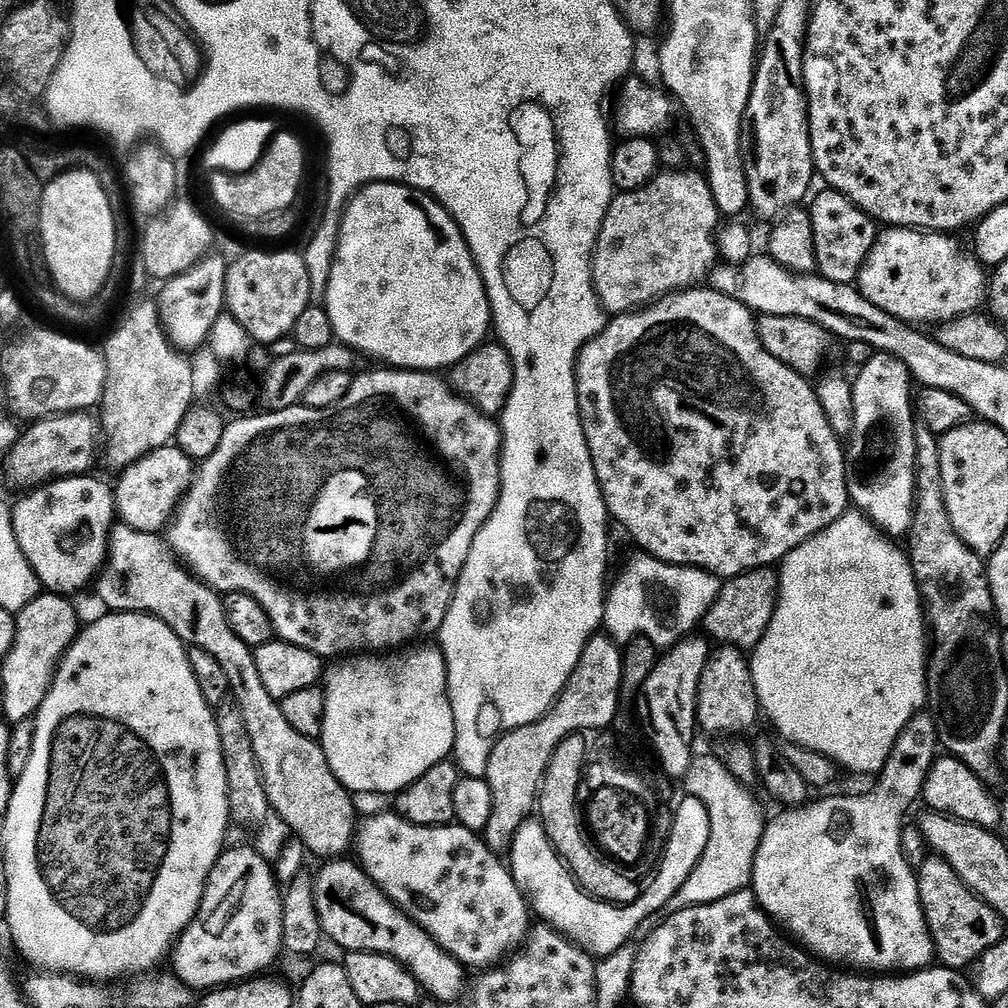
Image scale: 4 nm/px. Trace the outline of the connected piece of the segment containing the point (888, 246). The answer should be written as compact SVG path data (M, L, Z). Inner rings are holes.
M889 227L876 237L876 244L868 252L868 259L858 273L860 293L890 314L911 326L934 324L941 326L956 321L960 316L975 313L986 300L985 265L975 255L964 253L964 248L951 235L942 232L929 232L919 228Z

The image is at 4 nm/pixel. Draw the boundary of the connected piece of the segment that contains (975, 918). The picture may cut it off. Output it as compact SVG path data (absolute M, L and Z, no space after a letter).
M929 858L918 869L920 903L924 905L924 917L932 934L934 956L943 967L964 970L977 961L984 951L1005 939L1005 921L999 914L971 892L954 870L939 858Z

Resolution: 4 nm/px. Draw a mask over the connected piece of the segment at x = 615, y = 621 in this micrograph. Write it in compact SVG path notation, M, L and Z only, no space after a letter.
M636 554L636 557L620 572L616 581L611 581L606 592L604 602L604 623L607 635L611 636L617 644L627 646L638 636L644 636L658 650L667 650L672 647L672 632L664 628L664 616L656 616L652 608L648 608L648 600L644 600L644 592L648 592L648 580L656 576L656 584L668 584L668 588L680 588L684 584L684 569L672 572L672 564L660 568L660 560L653 560L647 554Z

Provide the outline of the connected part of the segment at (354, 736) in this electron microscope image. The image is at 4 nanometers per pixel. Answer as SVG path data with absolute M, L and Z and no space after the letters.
M436 646L415 648L400 650L395 654L353 654L347 658L340 658L333 663L336 664L333 668L331 665L325 671L322 677L322 687L326 698L326 718L318 743L324 749L326 762L329 764L330 770L352 794L358 794L358 792L392 792L391 794L399 794L410 787L415 780L422 778L422 774L426 774L426 770L430 770L436 764L440 764L453 755L456 747L456 723L454 722L452 703L448 697L448 667L444 661L444 654Z

